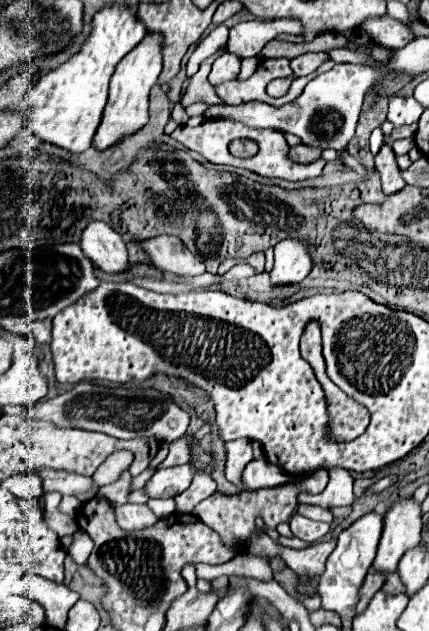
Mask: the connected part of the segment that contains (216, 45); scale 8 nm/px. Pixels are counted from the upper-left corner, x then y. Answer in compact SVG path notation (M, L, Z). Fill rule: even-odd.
M225 24L213 28L213 30L197 44L197 48L193 50L193 54L189 56L189 62L187 62L187 76L193 76L193 74L199 70L199 66L201 66L203 60L207 60L209 56L221 52L223 48L225 48Z

